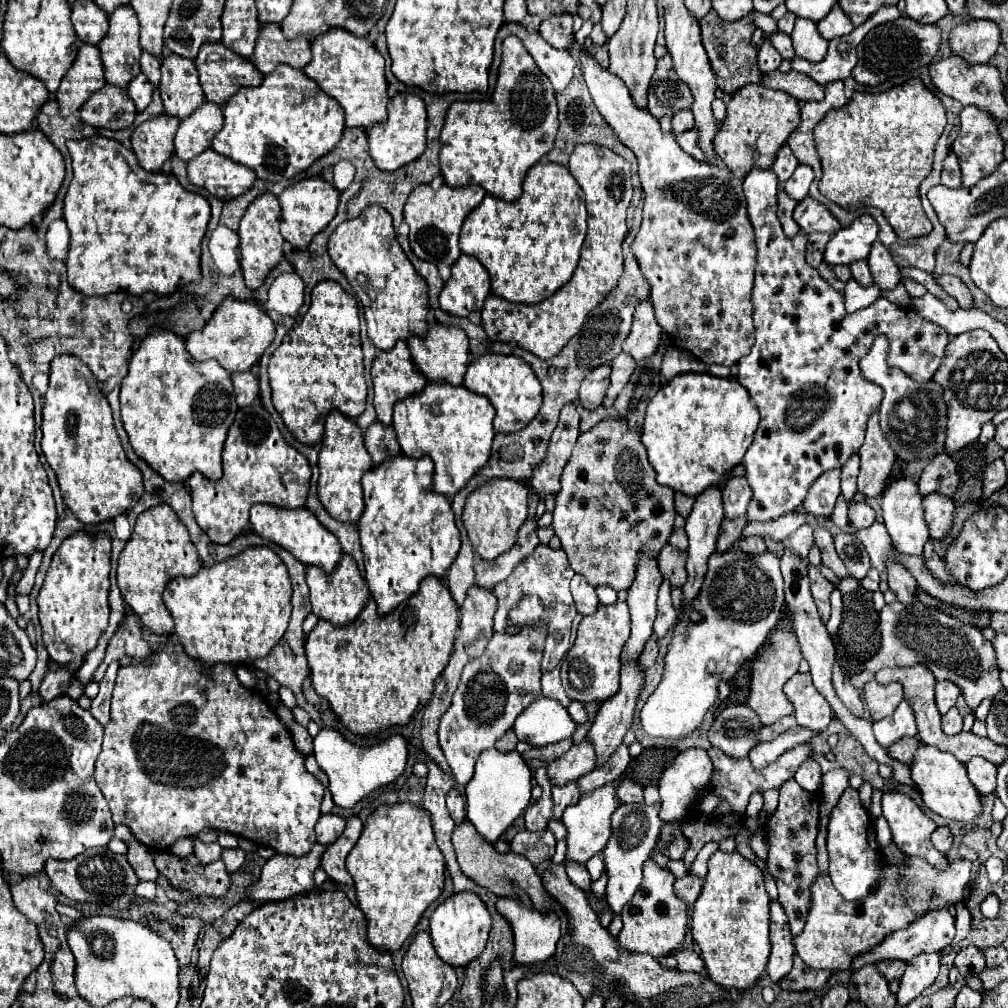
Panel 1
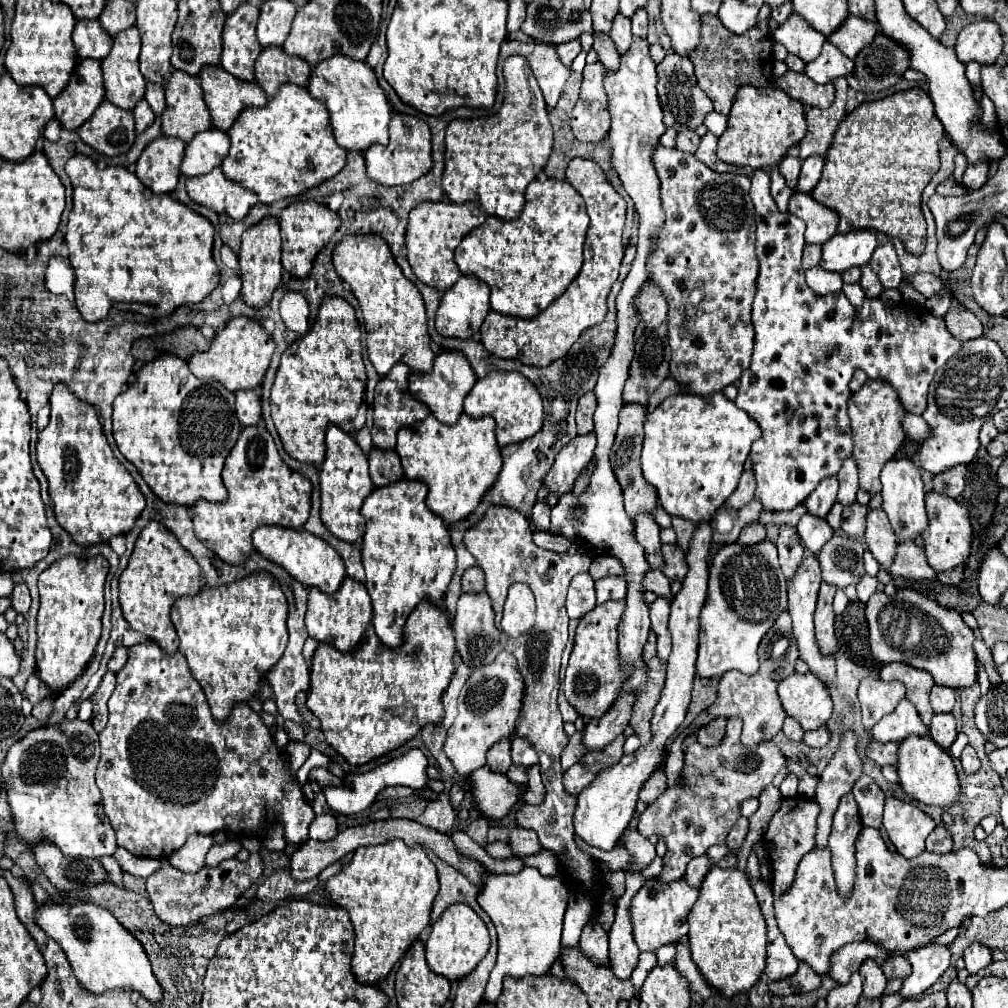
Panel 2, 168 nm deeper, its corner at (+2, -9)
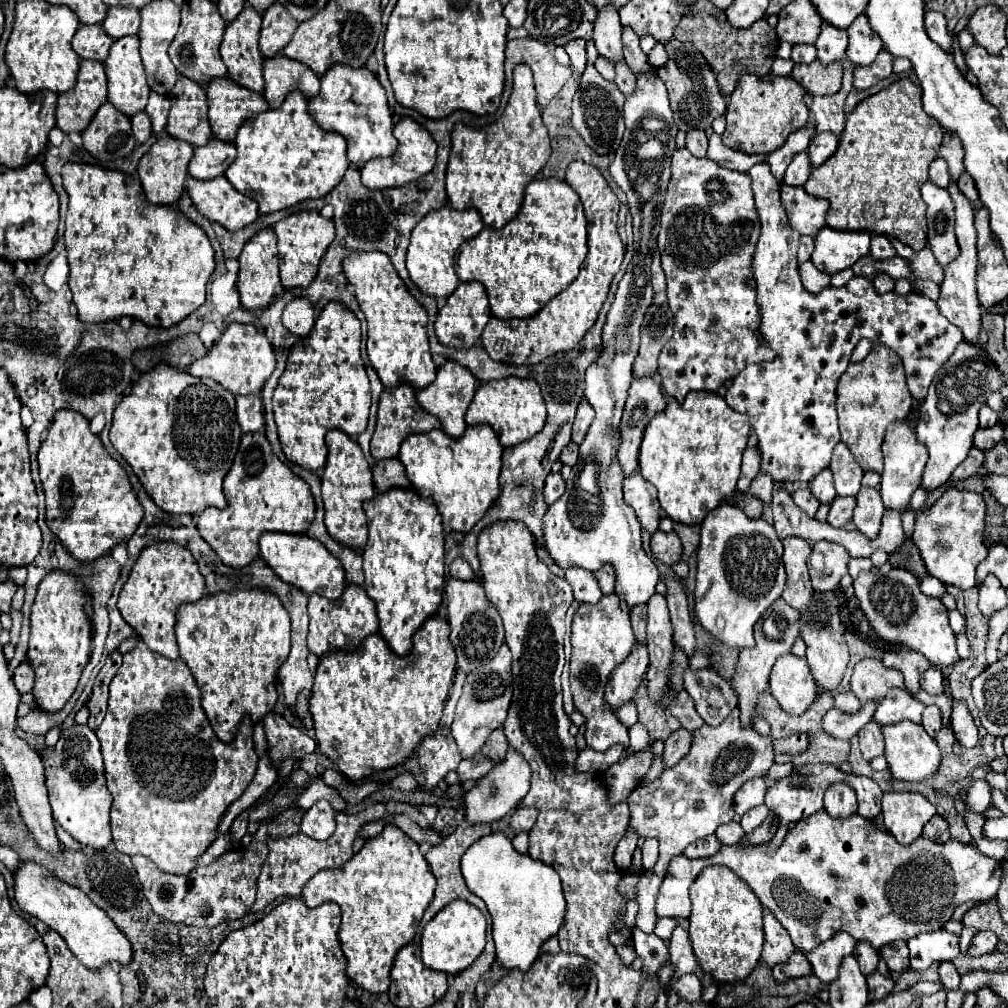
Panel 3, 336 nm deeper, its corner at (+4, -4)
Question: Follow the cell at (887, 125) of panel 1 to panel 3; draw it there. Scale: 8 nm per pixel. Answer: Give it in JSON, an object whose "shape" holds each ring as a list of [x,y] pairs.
{"shape":[[[900,79],[892,87],[864,99],[846,119],[844,133],[840,135],[838,153],[826,163],[816,167],[804,189],[812,197],[822,197],[830,201],[826,213],[826,225],[840,231],[868,231],[884,233],[902,241],[904,245],[920,251],[926,247],[926,205],[920,197],[920,185],[928,179],[928,165],[936,159],[944,131],[936,119],[932,119],[922,107],[920,87],[910,79]]]}

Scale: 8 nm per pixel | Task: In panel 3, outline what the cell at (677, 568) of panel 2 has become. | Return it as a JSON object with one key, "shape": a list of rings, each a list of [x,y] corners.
{"shape":[[[660,529],[654,531],[650,539],[650,549],[652,549],[652,557],[666,565],[674,565],[682,559],[682,543],[674,531],[670,533],[664,533]]]}

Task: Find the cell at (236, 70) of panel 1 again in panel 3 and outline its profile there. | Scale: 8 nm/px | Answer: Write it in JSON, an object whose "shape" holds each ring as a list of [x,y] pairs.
{"shape":[[[214,79],[206,95],[210,105],[210,127],[220,141],[234,141],[240,125],[248,117],[270,109],[260,93],[248,91],[232,79]]]}

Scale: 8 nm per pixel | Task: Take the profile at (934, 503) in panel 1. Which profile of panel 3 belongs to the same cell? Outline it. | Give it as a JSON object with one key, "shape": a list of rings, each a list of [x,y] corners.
{"shape":[[[954,487],[944,491],[944,495],[932,507],[916,515],[912,539],[920,549],[922,561],[932,577],[940,579],[944,585],[954,585],[960,589],[970,589],[976,585],[976,565],[988,555],[988,547],[984,545],[984,517],[984,497],[980,493],[960,491]]]}

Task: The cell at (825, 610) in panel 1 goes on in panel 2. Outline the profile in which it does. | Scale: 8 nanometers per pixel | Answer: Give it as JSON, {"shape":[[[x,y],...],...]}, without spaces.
{"shape":[[[822,582],[818,592],[818,606],[816,606],[816,640],[820,644],[820,650],[826,654],[836,654],[836,636],[834,636],[834,612],[832,612],[832,598],[836,594],[836,586]]]}

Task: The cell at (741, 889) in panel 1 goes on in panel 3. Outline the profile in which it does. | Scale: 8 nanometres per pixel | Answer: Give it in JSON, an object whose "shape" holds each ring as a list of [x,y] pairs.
{"shape":[[[704,867],[700,875],[696,877],[694,885],[690,887],[691,913],[690,913],[690,943],[694,949],[694,955],[702,969],[708,969],[708,973],[716,979],[738,979],[748,977],[762,955],[762,905],[760,899],[752,889],[748,889],[748,883],[738,877],[728,867]]]}

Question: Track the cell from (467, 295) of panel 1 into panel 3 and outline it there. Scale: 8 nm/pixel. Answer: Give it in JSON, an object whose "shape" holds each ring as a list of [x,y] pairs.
{"shape":[[[460,283],[458,289],[446,299],[446,305],[438,311],[438,319],[434,323],[438,341],[448,347],[468,349],[478,343],[484,325],[490,321],[490,307],[484,287],[480,283]]]}

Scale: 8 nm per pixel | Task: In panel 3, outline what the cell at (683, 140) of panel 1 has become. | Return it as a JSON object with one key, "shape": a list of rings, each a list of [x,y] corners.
{"shape":[[[714,133],[714,135],[710,137],[708,157],[714,159],[720,167],[726,167],[726,169],[732,169],[732,171],[742,171],[742,173],[746,173],[754,163],[766,161],[768,155],[748,155],[748,153],[742,153],[742,151],[738,151],[738,149],[726,147],[726,145],[722,143],[722,137]]]}

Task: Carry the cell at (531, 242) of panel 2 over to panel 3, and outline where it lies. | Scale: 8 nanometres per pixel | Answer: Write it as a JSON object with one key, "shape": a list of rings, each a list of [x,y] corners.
{"shape":[[[534,179],[526,187],[522,209],[508,225],[504,225],[504,229],[496,231],[492,227],[484,227],[476,239],[466,241],[458,249],[456,275],[464,283],[478,281],[484,285],[490,299],[490,311],[496,319],[526,319],[536,315],[552,297],[562,293],[576,279],[586,253],[586,217],[576,191],[562,179]]]}

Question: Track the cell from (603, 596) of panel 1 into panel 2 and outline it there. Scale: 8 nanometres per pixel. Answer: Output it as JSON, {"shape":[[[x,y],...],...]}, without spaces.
{"shape":[[[600,578],[596,580],[596,594],[598,604],[610,602],[610,600],[624,600],[626,598],[626,580],[624,578]]]}

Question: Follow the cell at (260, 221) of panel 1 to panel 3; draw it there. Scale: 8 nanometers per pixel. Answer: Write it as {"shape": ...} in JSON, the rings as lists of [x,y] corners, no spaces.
{"shape":[[[262,229],[244,245],[242,255],[238,257],[240,261],[240,273],[238,273],[238,293],[240,293],[240,303],[248,311],[260,311],[266,309],[274,301],[276,287],[280,283],[278,277],[278,249],[276,249],[276,235],[272,229]]]}

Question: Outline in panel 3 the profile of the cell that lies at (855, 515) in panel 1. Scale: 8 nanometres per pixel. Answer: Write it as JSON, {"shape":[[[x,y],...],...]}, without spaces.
{"shape":[[[836,497],[830,503],[830,511],[828,511],[828,523],[834,527],[844,527],[850,519],[852,519],[852,509],[856,505],[854,497]]]}

